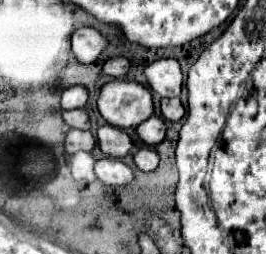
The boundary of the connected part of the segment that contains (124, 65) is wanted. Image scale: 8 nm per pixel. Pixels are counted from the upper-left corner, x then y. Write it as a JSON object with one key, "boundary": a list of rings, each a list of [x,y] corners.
{"boundary":[[[109,58],[103,64],[103,72],[111,78],[123,78],[129,70],[129,60],[127,58]]]}

